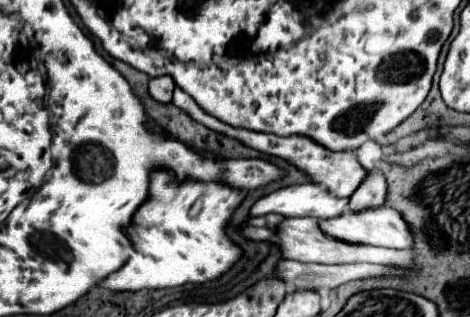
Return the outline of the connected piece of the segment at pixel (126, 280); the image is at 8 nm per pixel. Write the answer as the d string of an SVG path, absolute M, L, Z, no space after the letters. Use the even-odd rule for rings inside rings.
M155 171L149 191L147 203L141 205L129 227L129 237L135 243L137 255L129 257L119 271L111 273L101 283L103 287L111 291L139 291L205 283L223 275L241 257L241 249L223 229L243 201L243 191L223 183L179 183L171 171Z

